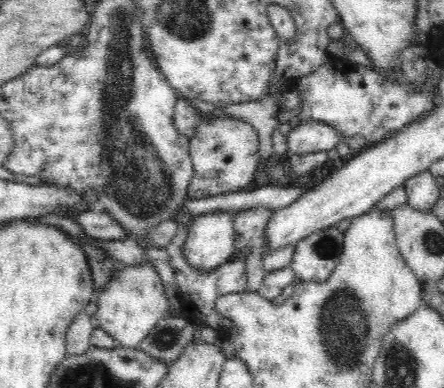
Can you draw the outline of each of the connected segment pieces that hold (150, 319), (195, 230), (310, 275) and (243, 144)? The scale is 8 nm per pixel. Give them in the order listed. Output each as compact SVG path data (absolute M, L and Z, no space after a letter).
M148 258L138 266L126 265L124 268L121 265L98 292L95 304L97 305L95 318L99 321L100 327L112 336L116 346L126 348L138 349L140 341L150 334L158 321L165 318L164 313L169 311L169 301L162 280Z
M216 210L210 214L191 217L191 221L187 224L189 232L184 242L184 250L182 250L182 255L190 267L202 273L210 273L237 257L234 249L233 222L235 216L236 214Z
M325 227L296 243L290 264L300 281L324 283L330 279L343 253L343 228Z
M222 112L202 114L195 135L189 138L193 175L188 185L188 198L204 198L251 187L260 160L258 149L258 133L250 123Z

